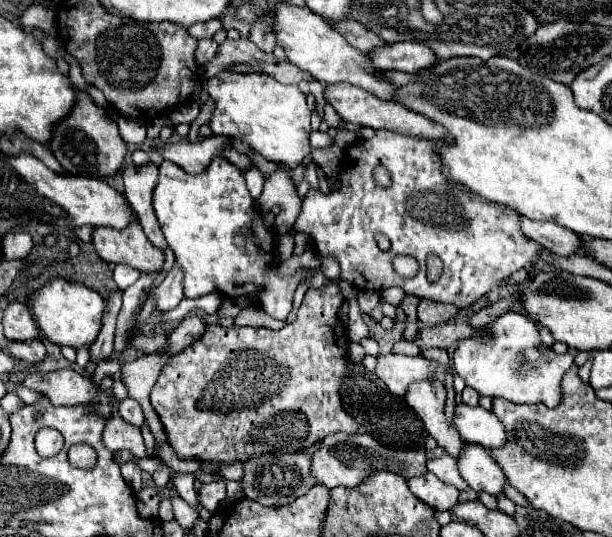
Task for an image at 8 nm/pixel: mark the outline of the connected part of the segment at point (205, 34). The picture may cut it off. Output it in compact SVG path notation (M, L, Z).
M210 19L210 21L204 21L204 23L192 25L188 31L196 39L212 39L214 33L220 31L220 29L222 29L222 21L220 19Z

